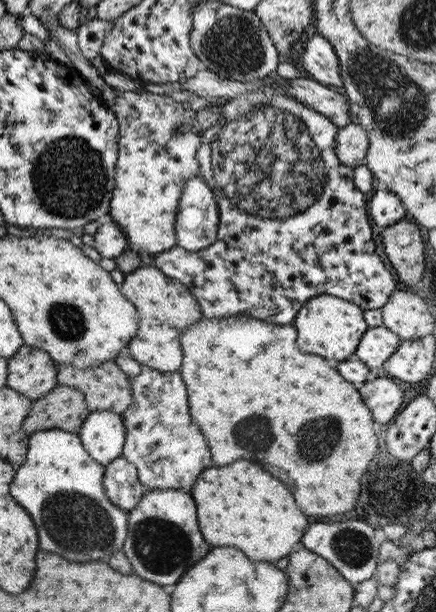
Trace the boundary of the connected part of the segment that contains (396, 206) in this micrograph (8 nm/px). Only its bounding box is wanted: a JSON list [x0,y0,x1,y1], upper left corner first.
[367,187,407,234]

